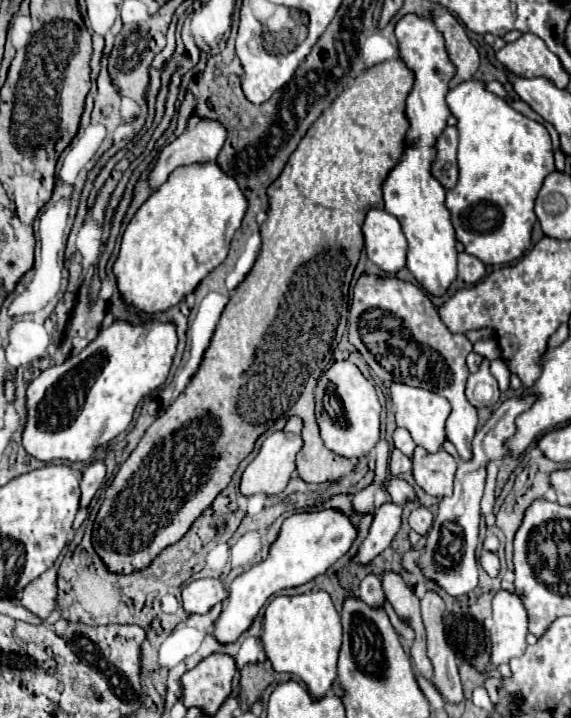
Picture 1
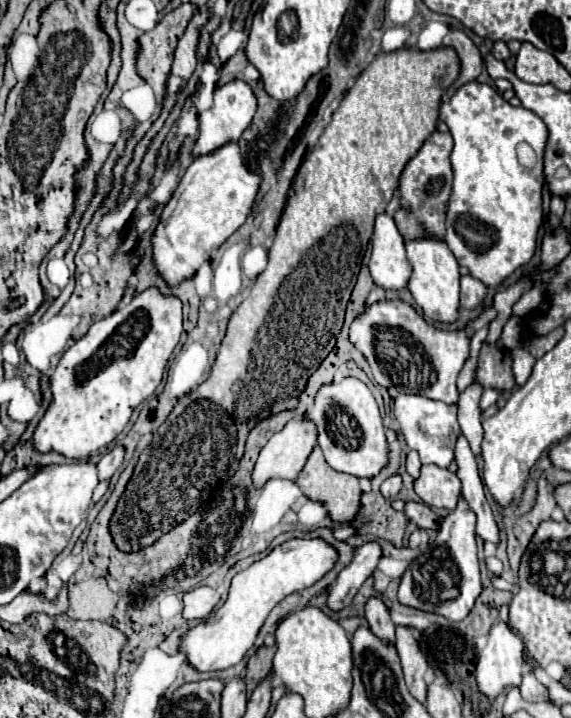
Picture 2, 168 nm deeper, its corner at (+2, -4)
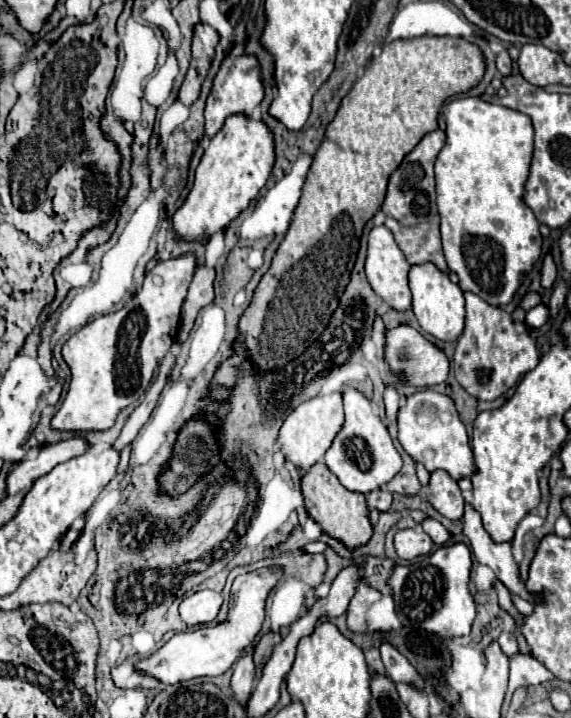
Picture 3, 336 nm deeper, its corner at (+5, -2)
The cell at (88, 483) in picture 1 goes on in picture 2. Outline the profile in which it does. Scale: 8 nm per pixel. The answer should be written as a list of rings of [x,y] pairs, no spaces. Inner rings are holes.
[[[116,446],[112,448],[110,452],[106,452],[100,462],[96,464],[98,466],[98,480],[110,480],[114,476],[114,472],[122,466],[122,460],[124,460],[124,448]]]

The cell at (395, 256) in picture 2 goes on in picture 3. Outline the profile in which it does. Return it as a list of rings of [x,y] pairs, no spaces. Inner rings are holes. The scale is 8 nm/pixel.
[[[373,228],[369,234],[369,248],[367,248],[367,262],[365,262],[365,274],[367,280],[371,284],[371,288],[375,290],[375,294],[391,308],[395,310],[409,310],[411,308],[411,290],[407,286],[407,274],[409,274],[409,262],[405,260],[403,252],[399,250],[399,246],[393,240],[393,234],[385,228]]]

